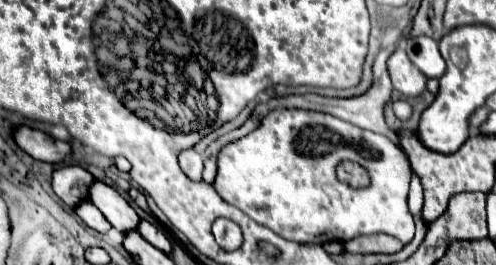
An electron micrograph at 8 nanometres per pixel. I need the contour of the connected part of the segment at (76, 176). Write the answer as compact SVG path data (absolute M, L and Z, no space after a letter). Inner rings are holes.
M63 165L63 167L57 167L53 171L53 191L57 193L57 197L69 205L71 209L75 209L81 201L87 201L89 199L89 185L93 185L93 175L83 169L81 165ZM81 183L85 183L85 191L71 191L73 187L77 189Z

